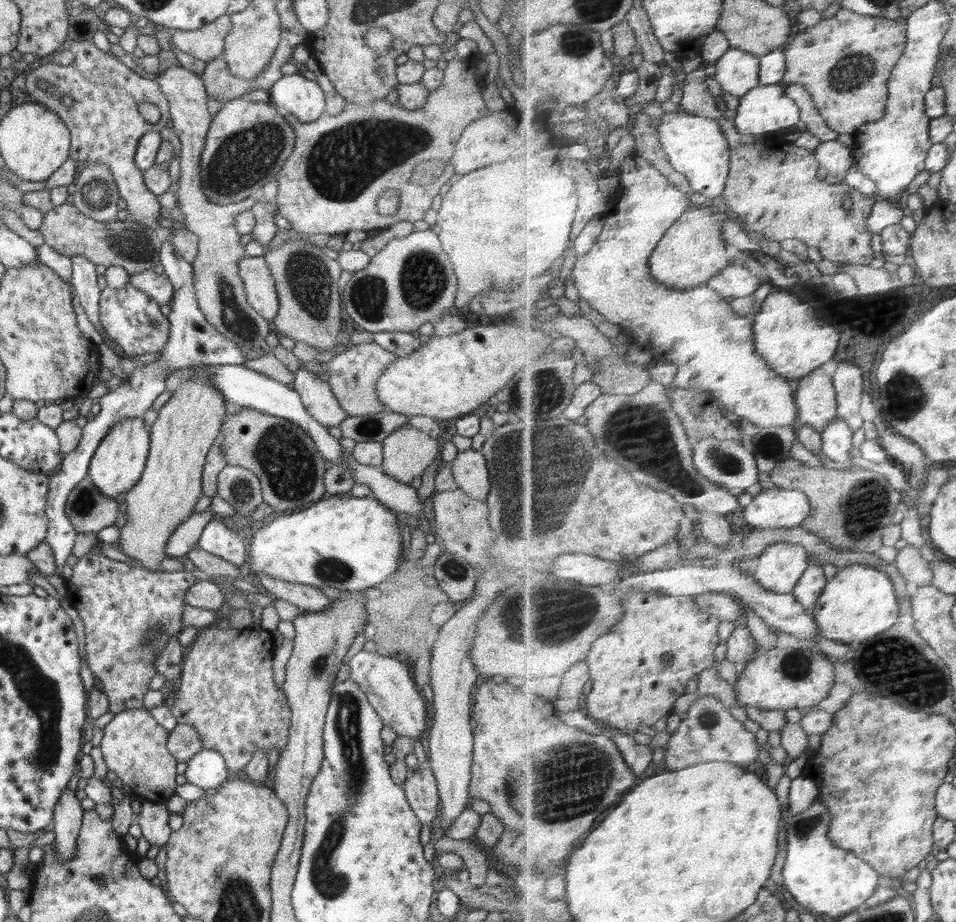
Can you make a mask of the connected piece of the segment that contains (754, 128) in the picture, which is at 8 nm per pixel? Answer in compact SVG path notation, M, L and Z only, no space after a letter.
M783 83L769 84L754 88L746 96L740 98L738 106L739 113L736 117L736 126L740 132L745 135L756 135L758 138L770 137L786 128L796 127L796 124L802 119L800 105L788 96L787 86Z

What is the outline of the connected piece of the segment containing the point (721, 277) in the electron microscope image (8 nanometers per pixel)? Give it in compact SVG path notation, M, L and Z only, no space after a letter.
M733 264L707 282L707 285L721 292L729 300L752 296L761 287L760 280L752 274L750 268Z

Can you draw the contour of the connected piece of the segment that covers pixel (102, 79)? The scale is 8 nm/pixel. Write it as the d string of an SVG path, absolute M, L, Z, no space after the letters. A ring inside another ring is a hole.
M73 40L70 51L75 56L70 65L57 65L47 60L40 67L26 75L25 88L30 98L44 105L57 114L71 134L69 157L74 161L106 164L113 174L117 191L126 201L127 220L140 223L162 235L163 229L158 218L165 211L158 202L158 197L146 188L143 172L134 162L138 141L148 132L160 133L169 120L169 102L156 79L138 75L112 53L100 51L90 40ZM39 80L47 80L53 90L67 94L74 99L74 104L64 106L60 99L45 93L39 87ZM143 102L152 102L158 106L161 117L158 123L149 123L140 115L138 106Z

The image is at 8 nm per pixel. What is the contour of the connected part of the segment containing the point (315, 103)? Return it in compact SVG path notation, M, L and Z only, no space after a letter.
M298 73L284 75L269 90L271 102L301 123L314 122L325 113L325 94L316 81Z

